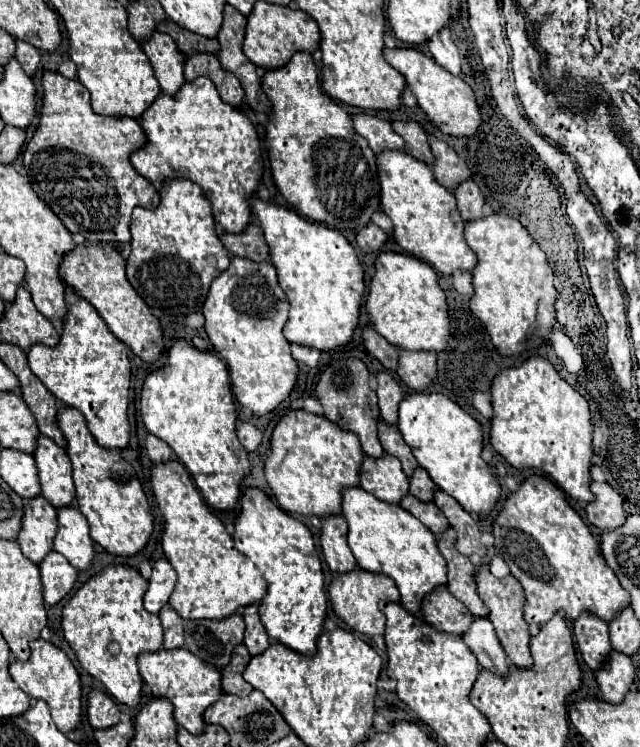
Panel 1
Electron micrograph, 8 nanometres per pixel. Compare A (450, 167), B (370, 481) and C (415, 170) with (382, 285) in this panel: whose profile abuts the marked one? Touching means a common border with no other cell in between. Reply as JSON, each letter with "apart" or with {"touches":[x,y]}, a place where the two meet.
{"A":"apart","B":"apart","C":{"touches":[424,262]}}

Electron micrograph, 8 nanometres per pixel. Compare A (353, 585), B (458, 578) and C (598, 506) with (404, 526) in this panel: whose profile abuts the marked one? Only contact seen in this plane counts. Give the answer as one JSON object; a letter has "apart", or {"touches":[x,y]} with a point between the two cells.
{"A":{"touches":[384,574]},"B":{"touches":[444,559]},"C":"apart"}

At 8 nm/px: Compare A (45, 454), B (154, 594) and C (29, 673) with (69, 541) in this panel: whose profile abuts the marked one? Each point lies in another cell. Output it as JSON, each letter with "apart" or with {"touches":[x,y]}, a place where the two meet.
{"A":{"touches":[65,506]},"B":"apart","C":"apart"}

